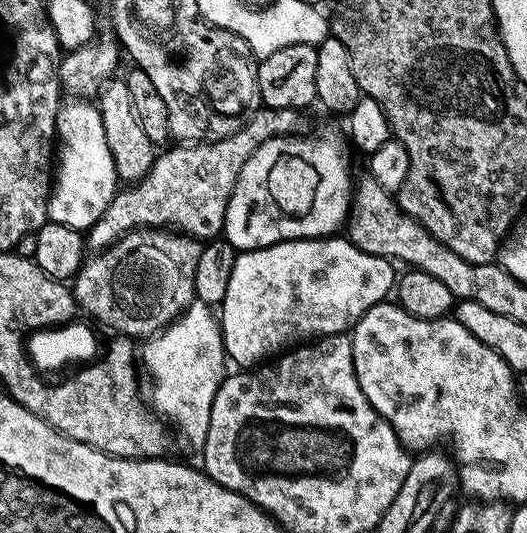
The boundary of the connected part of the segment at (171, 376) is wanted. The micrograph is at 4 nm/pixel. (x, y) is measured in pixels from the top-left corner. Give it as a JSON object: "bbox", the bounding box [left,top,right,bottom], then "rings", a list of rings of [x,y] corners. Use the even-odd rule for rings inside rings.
{"bbox":[139,299,227,447],"rings":[[[194,299],[193,302],[190,303],[190,305],[185,308],[184,313],[181,314],[180,317],[177,318],[176,321],[173,321],[171,324],[168,325],[166,329],[162,329],[160,333],[148,338],[144,342],[145,345],[142,347],[140,346],[139,349],[139,361],[140,364],[144,367],[143,364],[145,364],[146,369],[150,372],[149,377],[151,380],[153,380],[153,405],[151,401],[151,409],[156,416],[164,419],[172,428],[175,430],[177,428],[177,433],[179,436],[182,437],[183,440],[186,441],[189,445],[197,445],[197,447],[204,446],[205,440],[207,439],[207,427],[211,423],[211,403],[215,403],[215,395],[219,391],[219,387],[221,386],[221,382],[225,380],[227,373],[226,370],[221,370],[221,368],[224,367],[224,365],[227,365],[226,358],[224,356],[218,355],[218,357],[205,357],[201,361],[201,357],[199,354],[196,353],[193,349],[217,349],[219,342],[221,340],[221,327],[219,324],[219,317],[216,312],[210,306],[204,305],[202,301]]]}

